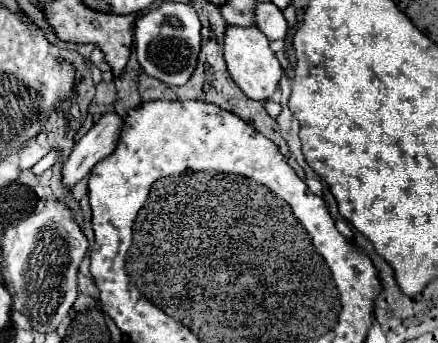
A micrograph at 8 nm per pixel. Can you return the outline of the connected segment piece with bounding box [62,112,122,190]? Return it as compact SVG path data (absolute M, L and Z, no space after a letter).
M116 112L104 114L80 140L76 140L70 156L62 164L62 186L72 190L90 170L106 158L118 140L122 118Z

